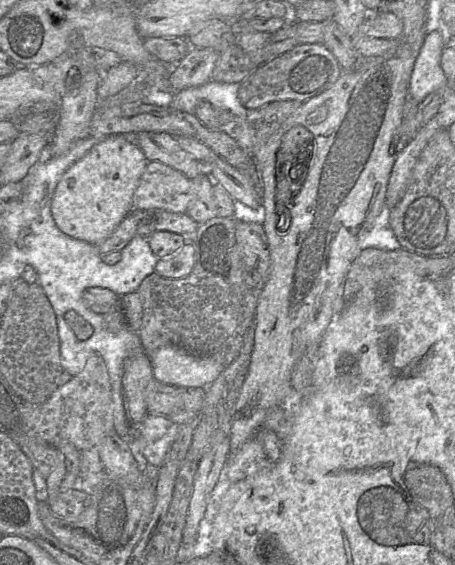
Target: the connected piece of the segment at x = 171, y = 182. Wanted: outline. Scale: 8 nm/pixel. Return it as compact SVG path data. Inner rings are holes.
M148 161L133 195L133 208L186 213L191 199L191 179L161 162Z

